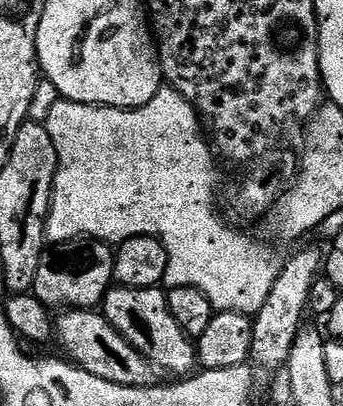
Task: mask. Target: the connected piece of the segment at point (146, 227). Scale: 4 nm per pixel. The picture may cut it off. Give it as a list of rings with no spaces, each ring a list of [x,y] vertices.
[[[161,88],[150,100],[150,104],[145,106],[135,106],[133,110],[119,110],[113,106],[91,106],[81,102],[69,102],[67,100],[56,100],[56,103],[48,110],[46,125],[50,132],[50,140],[54,140],[54,148],[58,156],[56,165],[56,175],[52,185],[52,199],[50,200],[50,212],[46,220],[46,232],[48,233],[47,241],[55,244],[57,242],[75,242],[81,236],[85,238],[94,238],[98,242],[109,244],[119,244],[130,240],[134,236],[150,236],[157,238],[166,248],[168,263],[166,264],[166,276],[163,285],[168,290],[182,288],[183,286],[193,286],[207,294],[212,301],[213,311],[233,310],[236,313],[256,315],[266,304],[266,296],[270,296],[270,288],[274,288],[274,280],[280,274],[280,269],[284,267],[285,259],[280,258],[276,250],[271,250],[268,246],[263,246],[260,242],[255,242],[252,238],[243,238],[236,230],[231,230],[222,219],[216,215],[216,210],[212,207],[212,201],[215,200],[216,194],[212,189],[216,186],[220,174],[216,171],[217,155],[202,129],[202,119],[197,114],[196,109],[184,99],[178,91],[171,88]]]

